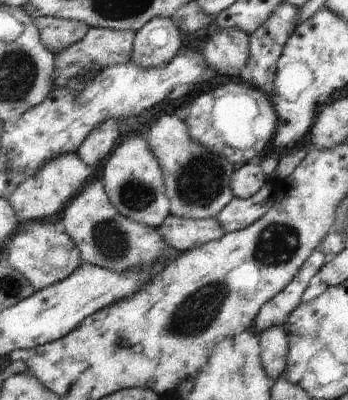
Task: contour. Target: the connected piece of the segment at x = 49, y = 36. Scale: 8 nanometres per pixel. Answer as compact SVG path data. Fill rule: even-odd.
M35 17L33 21L38 29L41 42L52 54L60 54L67 50L68 46L80 42L89 29L85 22L77 20Z

